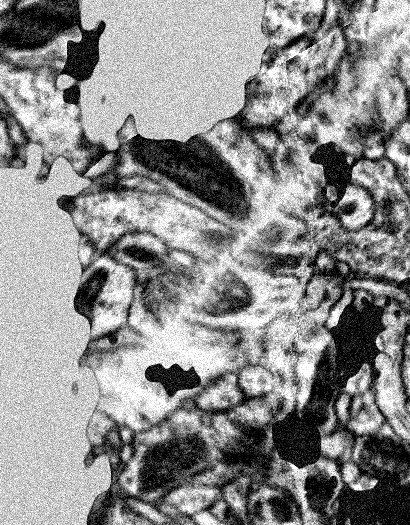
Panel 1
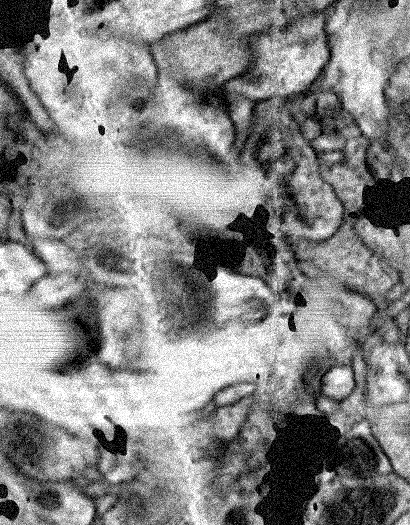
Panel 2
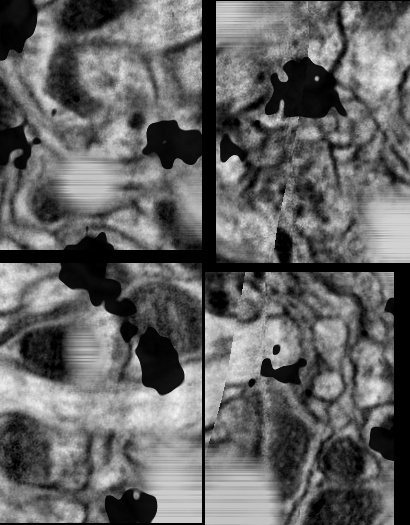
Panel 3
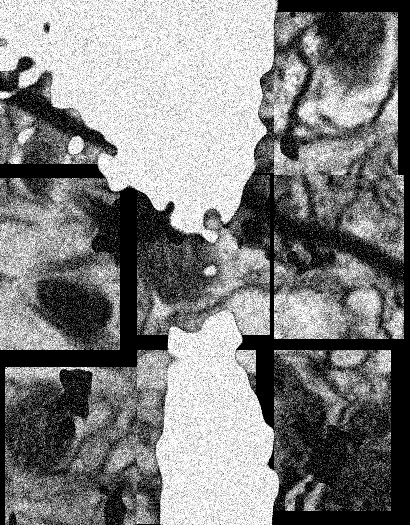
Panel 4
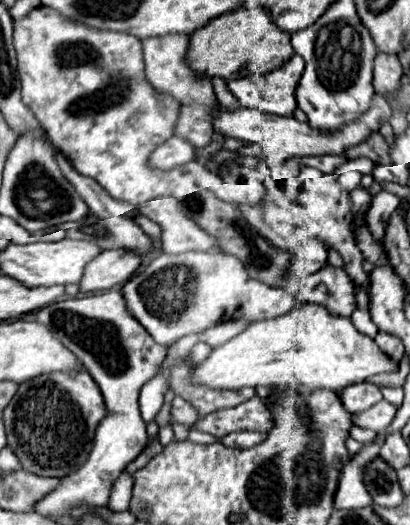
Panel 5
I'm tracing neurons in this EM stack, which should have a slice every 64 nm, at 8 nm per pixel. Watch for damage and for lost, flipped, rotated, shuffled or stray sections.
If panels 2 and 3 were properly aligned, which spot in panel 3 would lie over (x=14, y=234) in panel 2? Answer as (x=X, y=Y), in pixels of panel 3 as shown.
(x=5, y=227)

